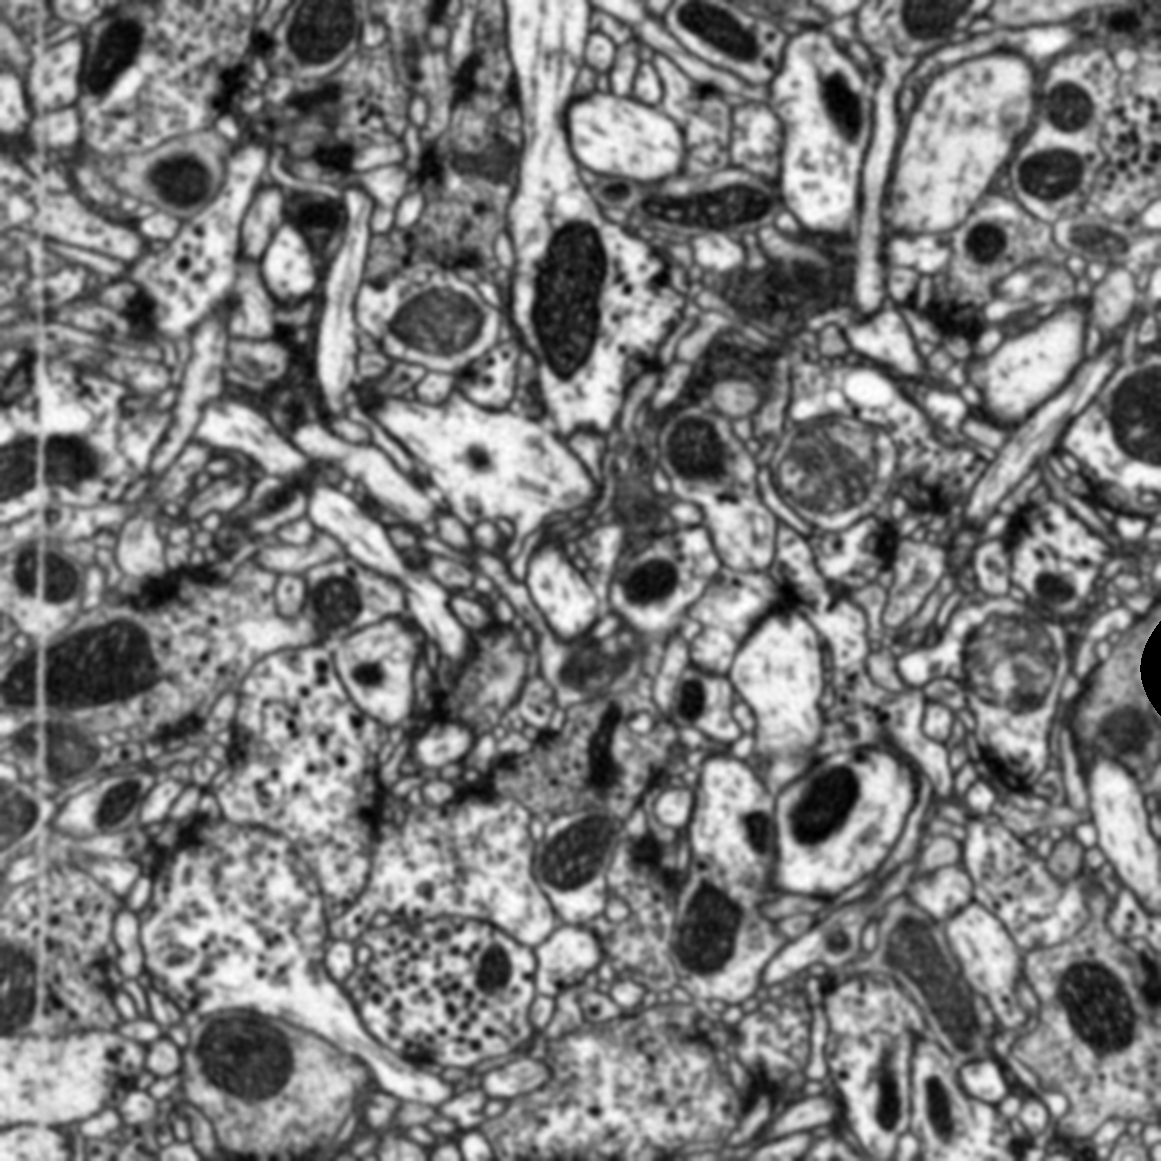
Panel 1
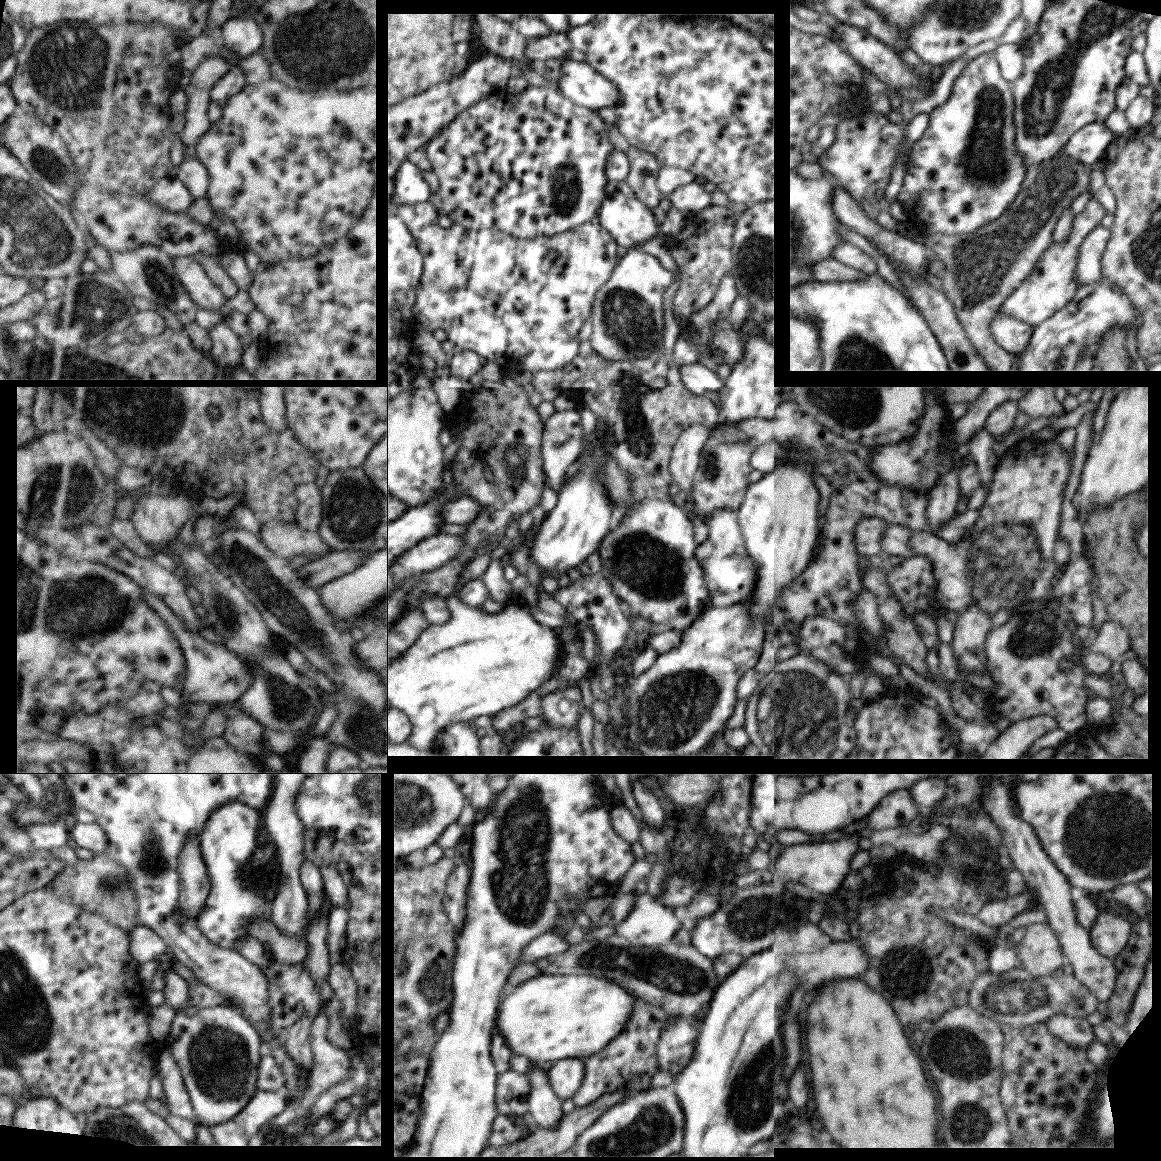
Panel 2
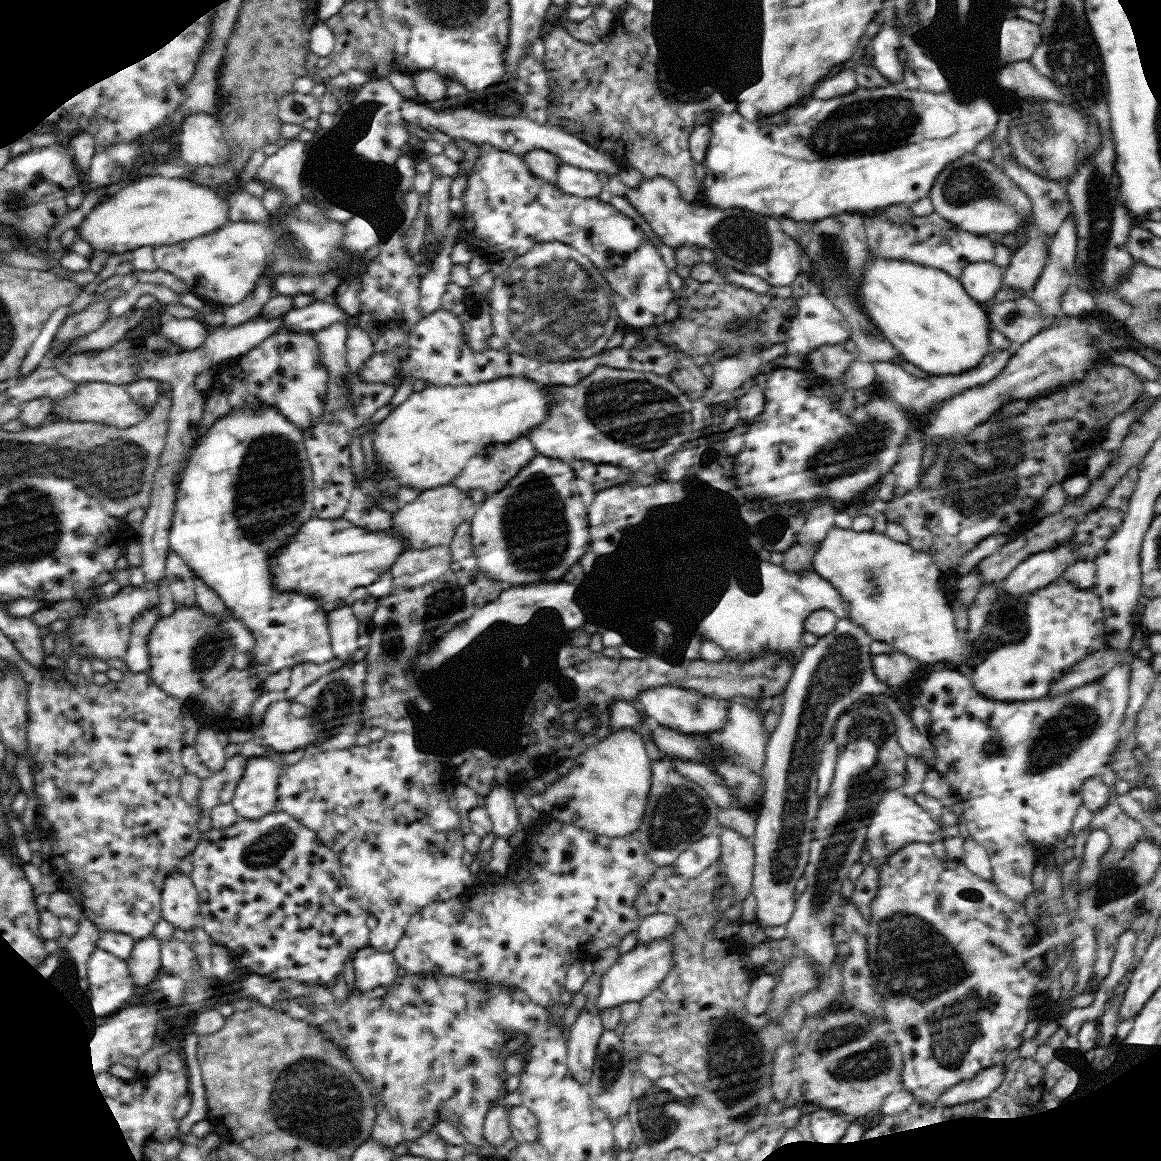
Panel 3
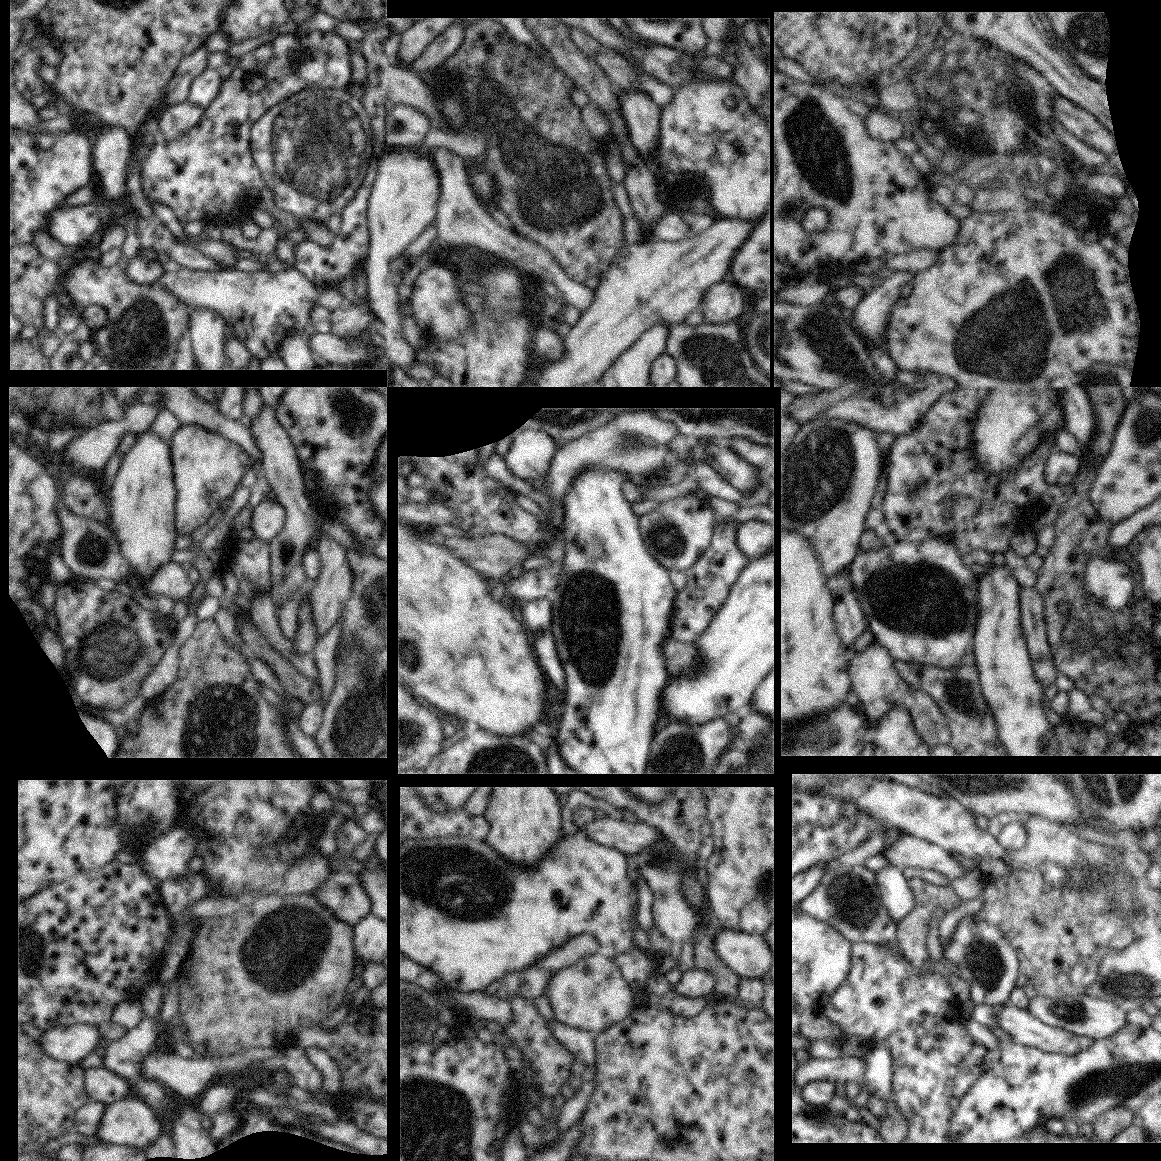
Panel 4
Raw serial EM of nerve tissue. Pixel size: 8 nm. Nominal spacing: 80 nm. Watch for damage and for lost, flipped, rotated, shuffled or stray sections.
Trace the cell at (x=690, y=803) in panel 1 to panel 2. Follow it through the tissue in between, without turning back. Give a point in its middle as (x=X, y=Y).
(x=703, y=384)

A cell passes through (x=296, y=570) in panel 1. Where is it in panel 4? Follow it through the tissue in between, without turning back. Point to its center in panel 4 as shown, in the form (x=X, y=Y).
(x=906, y=852)

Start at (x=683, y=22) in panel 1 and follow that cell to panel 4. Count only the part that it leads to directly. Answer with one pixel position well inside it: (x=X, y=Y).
(x=676, y=533)

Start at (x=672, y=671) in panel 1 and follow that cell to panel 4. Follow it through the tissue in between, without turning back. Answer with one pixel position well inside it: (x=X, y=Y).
(x=927, y=721)

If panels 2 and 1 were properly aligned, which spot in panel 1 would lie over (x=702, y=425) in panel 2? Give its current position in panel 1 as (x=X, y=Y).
(x=676, y=737)

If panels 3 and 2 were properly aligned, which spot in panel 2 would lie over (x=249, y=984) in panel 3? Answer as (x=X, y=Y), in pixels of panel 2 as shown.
(x=471, y=83)

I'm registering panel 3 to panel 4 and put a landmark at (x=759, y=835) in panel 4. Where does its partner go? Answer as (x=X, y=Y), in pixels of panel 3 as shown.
(x=375, y=791)

